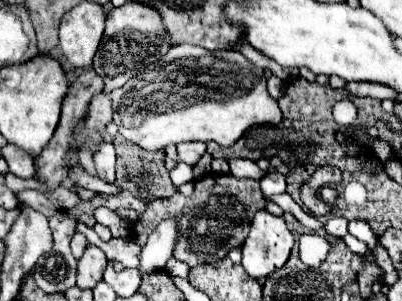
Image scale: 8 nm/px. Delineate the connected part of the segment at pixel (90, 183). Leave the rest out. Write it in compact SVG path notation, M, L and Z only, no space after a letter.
M77 163L73 167L71 173L60 185L67 189L71 189L74 184L102 194L116 194L119 191L113 184L104 183L99 177L90 175L80 163Z

